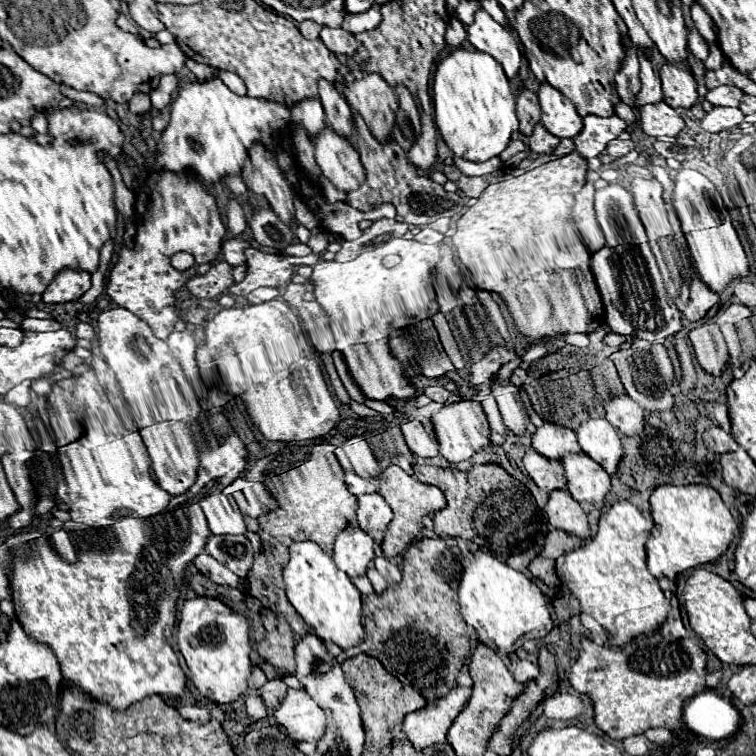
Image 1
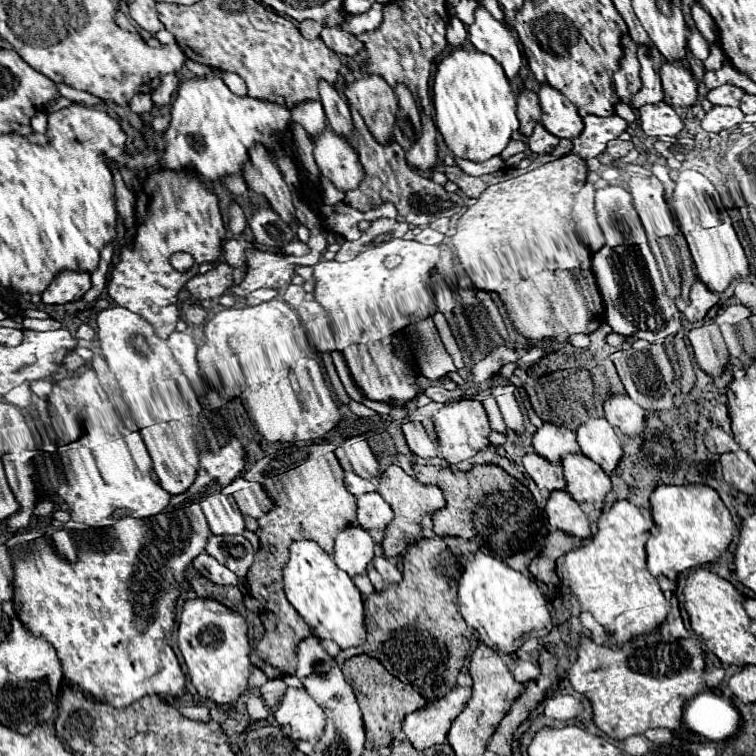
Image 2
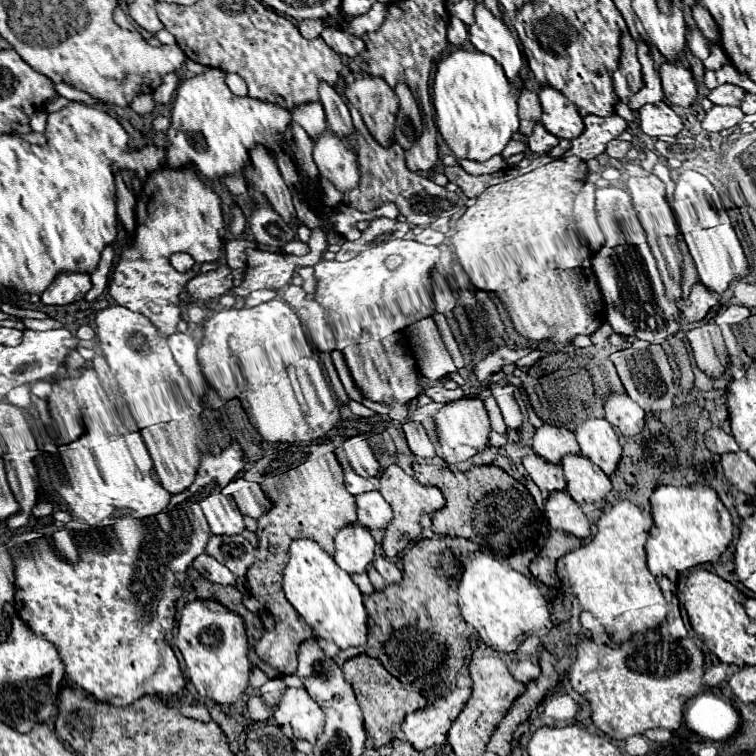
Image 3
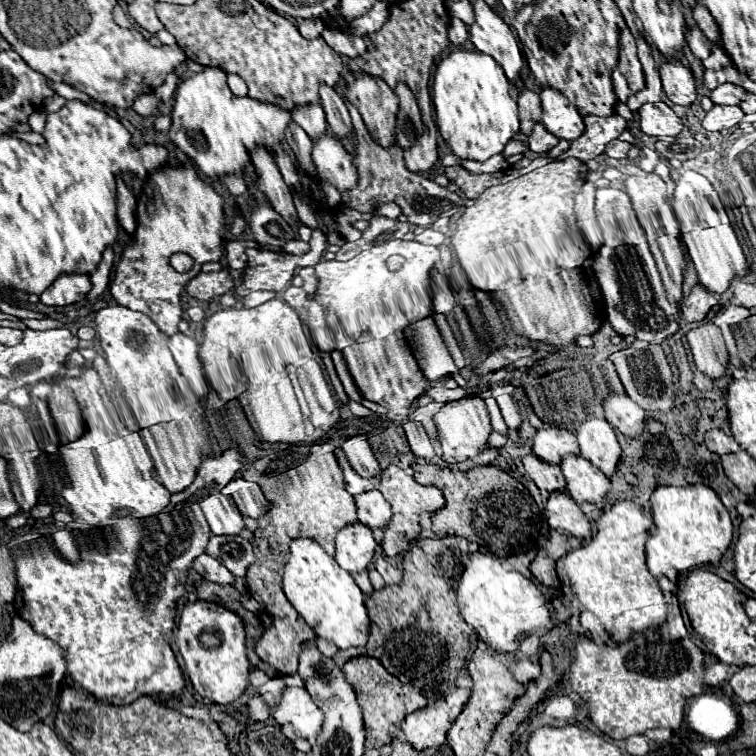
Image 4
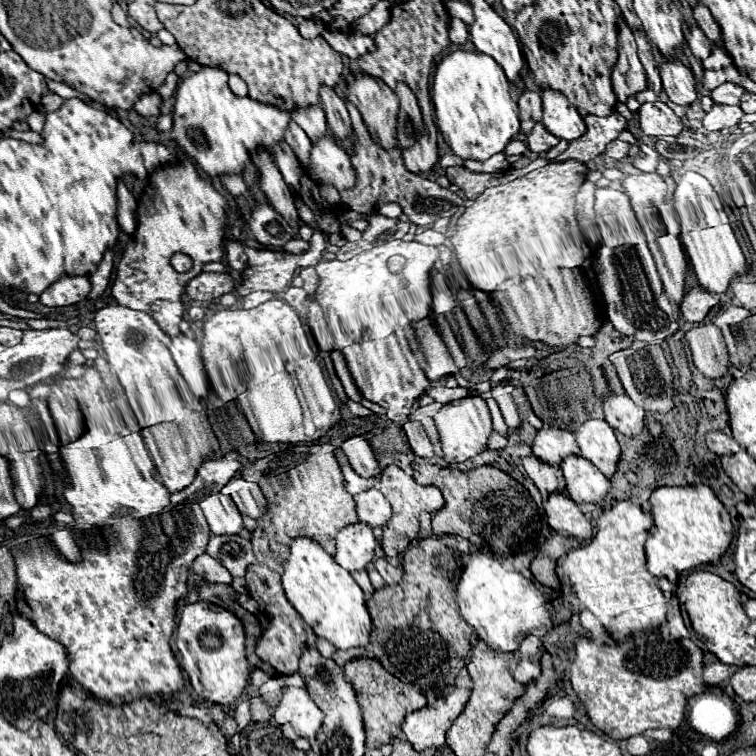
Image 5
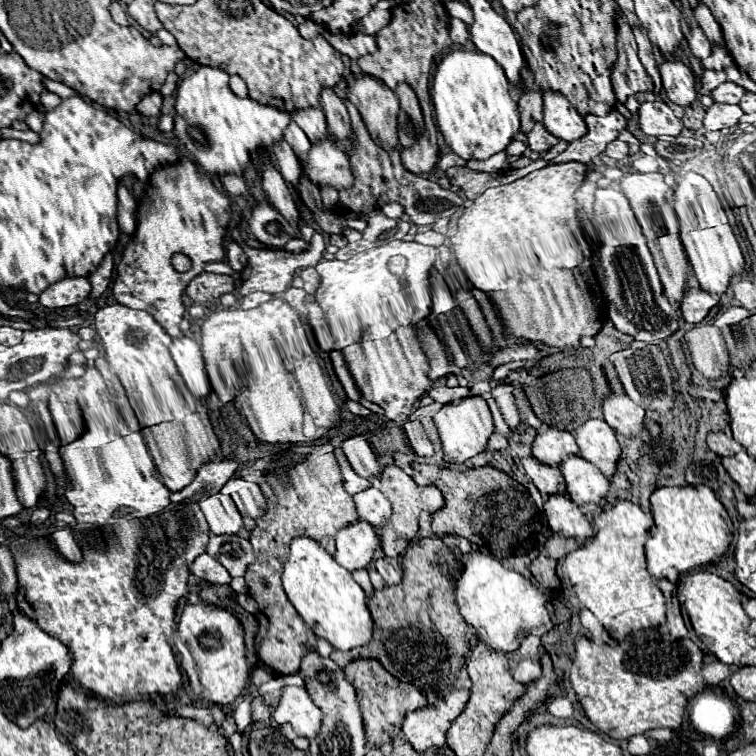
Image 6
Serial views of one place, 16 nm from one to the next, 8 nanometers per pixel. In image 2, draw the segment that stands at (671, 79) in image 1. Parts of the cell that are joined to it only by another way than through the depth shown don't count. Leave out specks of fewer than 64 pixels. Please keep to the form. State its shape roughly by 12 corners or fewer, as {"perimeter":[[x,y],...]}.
{"perimeter":[[678,62],[660,68],[664,100],[692,106],[698,100],[696,80]]}

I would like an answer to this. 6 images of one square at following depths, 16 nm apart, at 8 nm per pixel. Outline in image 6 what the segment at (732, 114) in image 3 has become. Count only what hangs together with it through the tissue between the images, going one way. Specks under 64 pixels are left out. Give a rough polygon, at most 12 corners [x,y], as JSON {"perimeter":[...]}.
{"perimeter":[[714,102],[706,116],[708,130],[736,126],[742,108]]}

